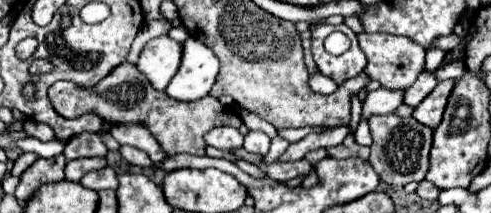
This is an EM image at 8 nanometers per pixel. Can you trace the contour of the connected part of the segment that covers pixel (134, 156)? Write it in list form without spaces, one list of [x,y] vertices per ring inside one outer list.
[[[130,145],[120,146],[119,152],[122,157],[128,161],[128,163],[132,163],[132,165],[152,167],[152,163],[150,163],[148,155],[146,155],[146,153],[142,153],[142,151],[136,151],[136,149],[134,149],[134,147],[130,147]]]

